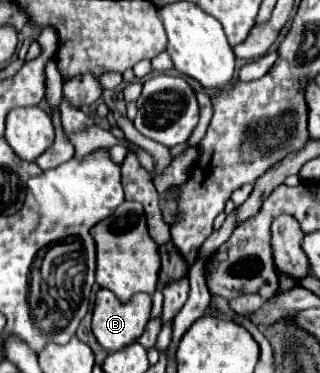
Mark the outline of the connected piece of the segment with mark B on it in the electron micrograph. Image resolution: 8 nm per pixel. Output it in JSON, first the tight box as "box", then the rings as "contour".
{"box":[92,289,152,353],"contour":[[[100,289],[96,293],[96,305],[94,305],[94,317],[92,317],[92,333],[108,353],[120,351],[122,347],[130,345],[132,341],[136,341],[144,333],[144,327],[146,327],[146,323],[150,319],[150,309],[152,309],[152,297],[146,295],[146,293],[138,293],[130,301],[122,303],[108,289]]]}

